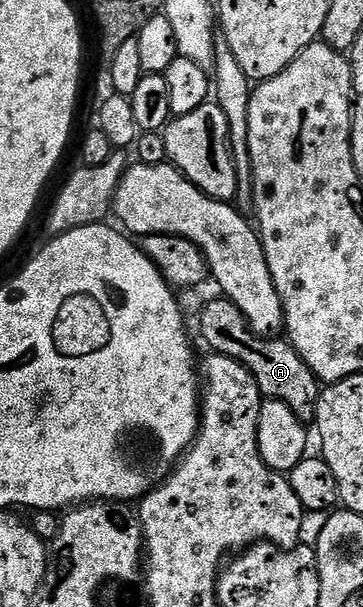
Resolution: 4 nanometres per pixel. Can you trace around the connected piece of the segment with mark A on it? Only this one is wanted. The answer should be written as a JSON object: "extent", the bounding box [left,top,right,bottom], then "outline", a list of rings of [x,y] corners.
{"extent":[200,296,322,424],"outline":[[[216,296],[213,302],[205,304],[200,314],[200,334],[209,351],[225,354],[227,358],[241,362],[254,376],[265,399],[273,398],[286,404],[286,408],[290,408],[290,412],[294,412],[294,416],[306,424],[315,419],[322,383],[291,342],[280,336],[265,336],[249,330],[243,312],[223,296]]]}

